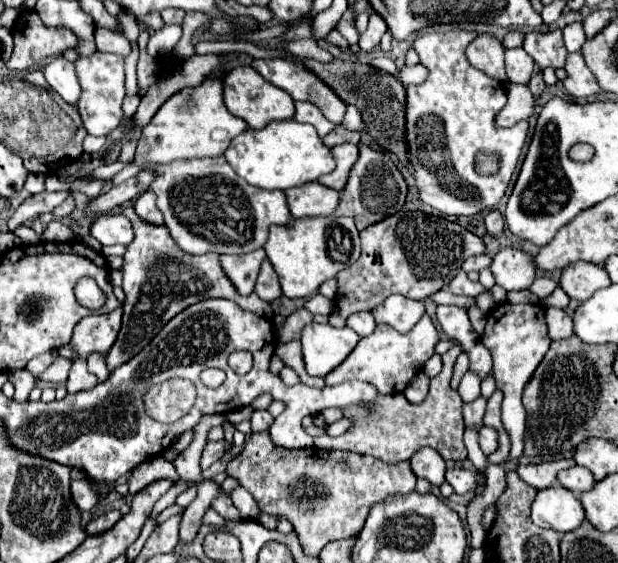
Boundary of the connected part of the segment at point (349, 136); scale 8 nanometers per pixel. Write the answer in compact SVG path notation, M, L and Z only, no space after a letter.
M337 125L333 131L331 131L331 135L327 133L325 137L321 137L321 141L327 145L327 147L331 147L331 145L339 145L339 143L359 143L359 133L357 131L349 131L349 129L345 129L343 125Z

